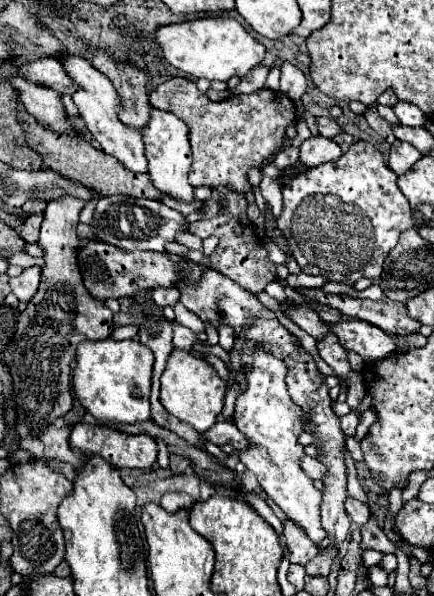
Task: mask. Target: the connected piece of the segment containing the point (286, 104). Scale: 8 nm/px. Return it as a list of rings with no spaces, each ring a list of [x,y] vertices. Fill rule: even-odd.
[[[171,78],[159,84],[149,94],[149,104],[163,112],[173,112],[189,128],[189,142],[193,164],[189,170],[191,186],[231,184],[237,192],[249,192],[249,168],[259,168],[271,154],[275,154],[285,136],[285,128],[295,122],[295,106],[283,92],[257,90],[253,94],[239,94],[221,102],[211,102],[201,94],[195,82],[185,78]]]

